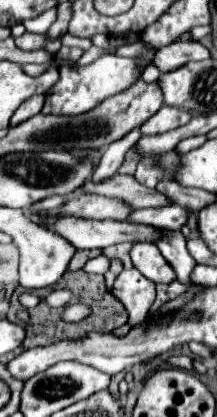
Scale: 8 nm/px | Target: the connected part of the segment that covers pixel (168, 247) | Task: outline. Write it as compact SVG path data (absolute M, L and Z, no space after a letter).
M166 231L164 237L160 241L156 241L160 253L164 255L164 259L172 265L172 269L176 271L176 279L184 285L190 283L190 275L192 269L196 267L196 261L192 261L190 253L186 251L186 239L180 231Z

